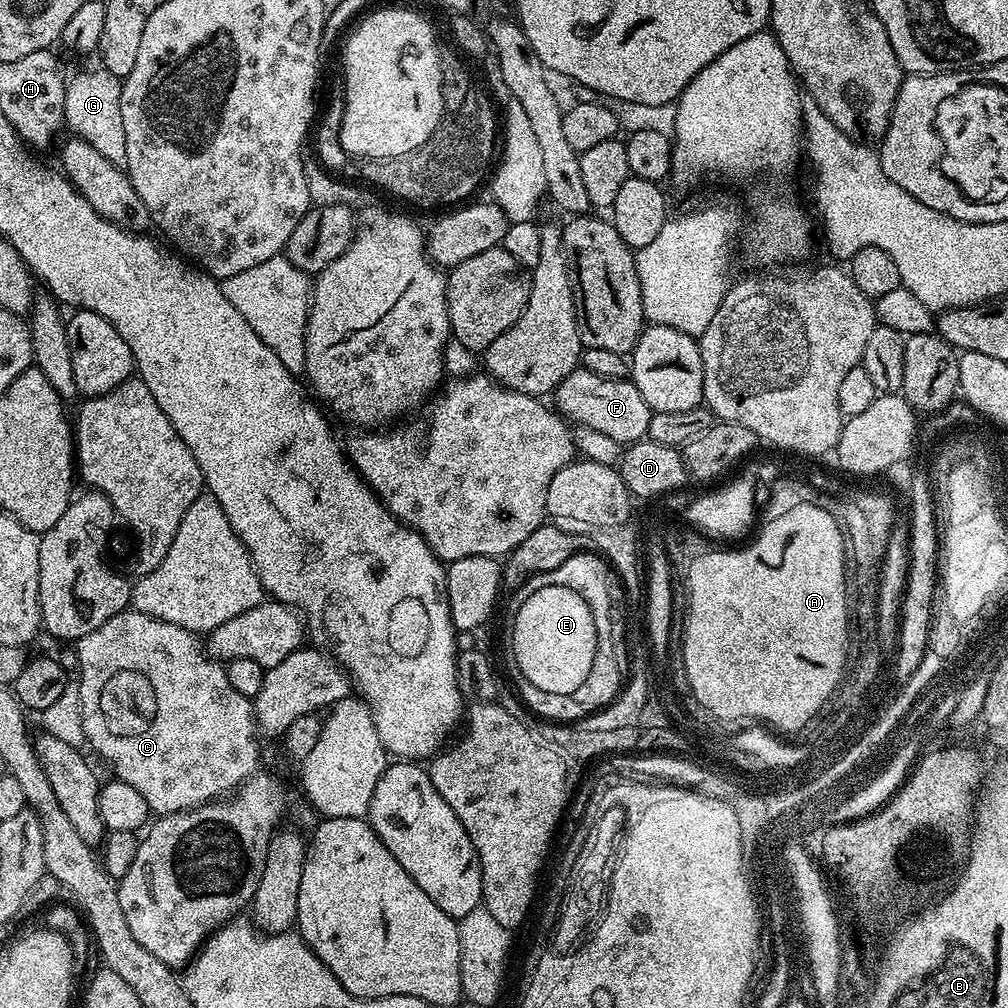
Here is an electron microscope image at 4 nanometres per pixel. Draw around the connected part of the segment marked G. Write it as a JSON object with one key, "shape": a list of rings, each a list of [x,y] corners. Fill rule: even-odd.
{"shape":[[[103,70],[97,72],[76,72],[67,77],[64,123],[75,135],[80,136],[98,154],[110,158],[110,162],[126,165],[126,133],[122,127],[122,106],[120,105],[121,77]]]}

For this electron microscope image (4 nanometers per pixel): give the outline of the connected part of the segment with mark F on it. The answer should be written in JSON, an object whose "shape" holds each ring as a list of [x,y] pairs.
{"shape":[[[577,366],[556,387],[555,396],[555,407],[561,417],[567,418],[573,425],[581,428],[598,430],[601,434],[614,438],[614,442],[622,446],[635,444],[637,440],[645,439],[648,435],[653,411],[650,406],[646,406],[646,398],[638,394],[638,386],[634,386],[631,379],[602,378],[583,366]]]}

